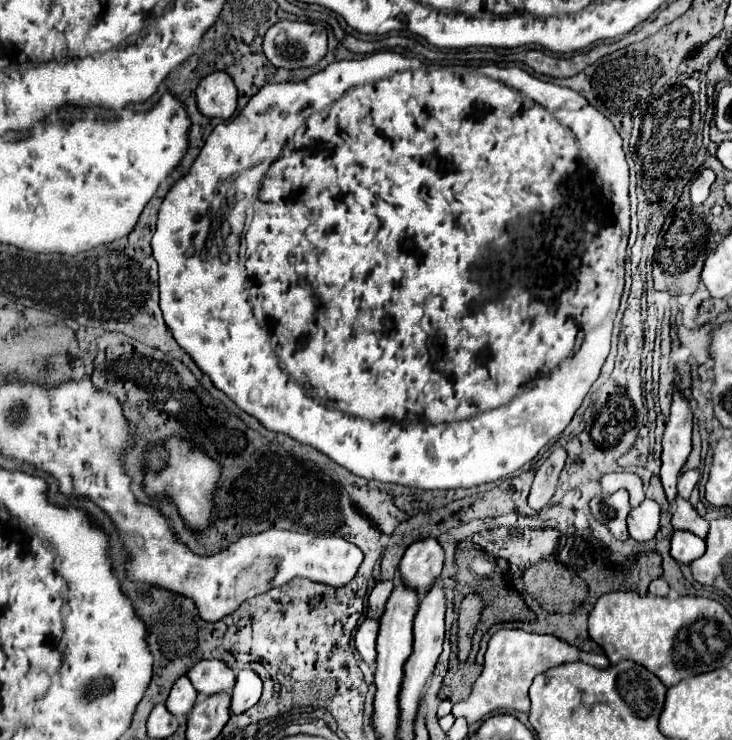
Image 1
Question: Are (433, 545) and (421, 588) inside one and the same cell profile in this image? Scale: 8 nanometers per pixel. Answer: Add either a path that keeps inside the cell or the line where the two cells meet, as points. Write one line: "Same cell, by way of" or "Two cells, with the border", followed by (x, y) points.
Same cell, by way of (419, 563)

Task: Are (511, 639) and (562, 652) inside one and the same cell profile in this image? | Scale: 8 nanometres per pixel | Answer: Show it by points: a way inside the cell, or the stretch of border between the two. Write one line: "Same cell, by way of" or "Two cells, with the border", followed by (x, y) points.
Same cell, by way of (536, 660)

